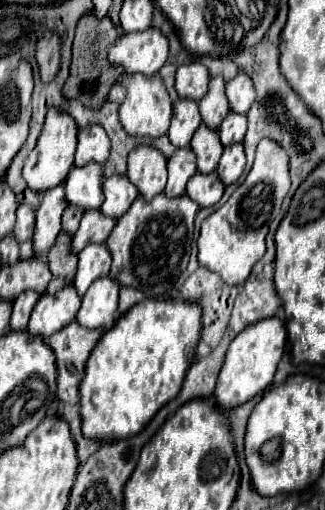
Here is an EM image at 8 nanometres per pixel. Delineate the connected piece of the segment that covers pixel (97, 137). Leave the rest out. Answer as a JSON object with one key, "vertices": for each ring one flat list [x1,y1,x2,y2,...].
{"vertices":[[92,124,78,132,78,150,74,166,84,166,88,162,104,164,110,154,110,138,102,126]]}

